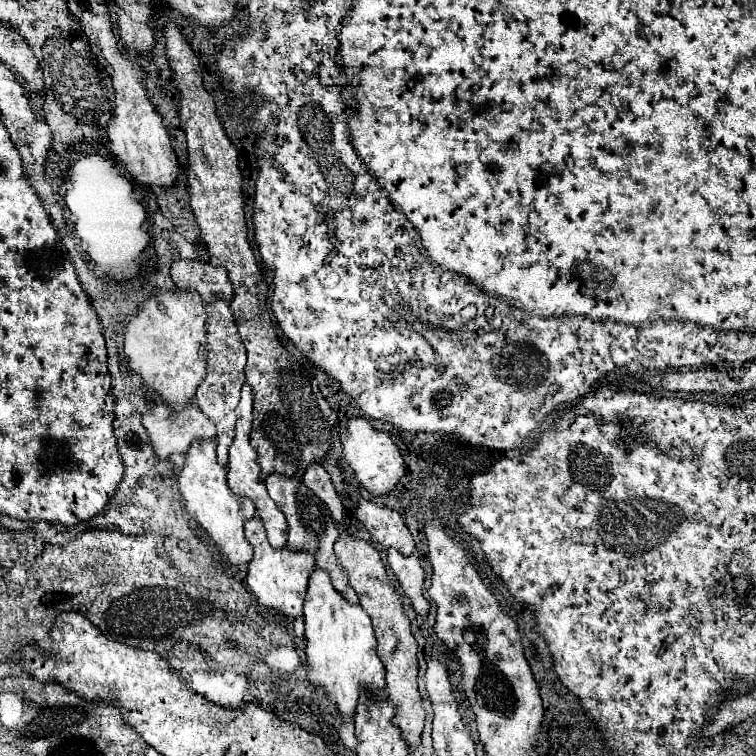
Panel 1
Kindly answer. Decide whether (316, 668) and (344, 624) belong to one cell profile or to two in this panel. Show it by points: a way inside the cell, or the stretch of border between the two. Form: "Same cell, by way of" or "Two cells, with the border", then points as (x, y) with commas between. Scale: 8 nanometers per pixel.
Same cell, by way of (330, 645)

